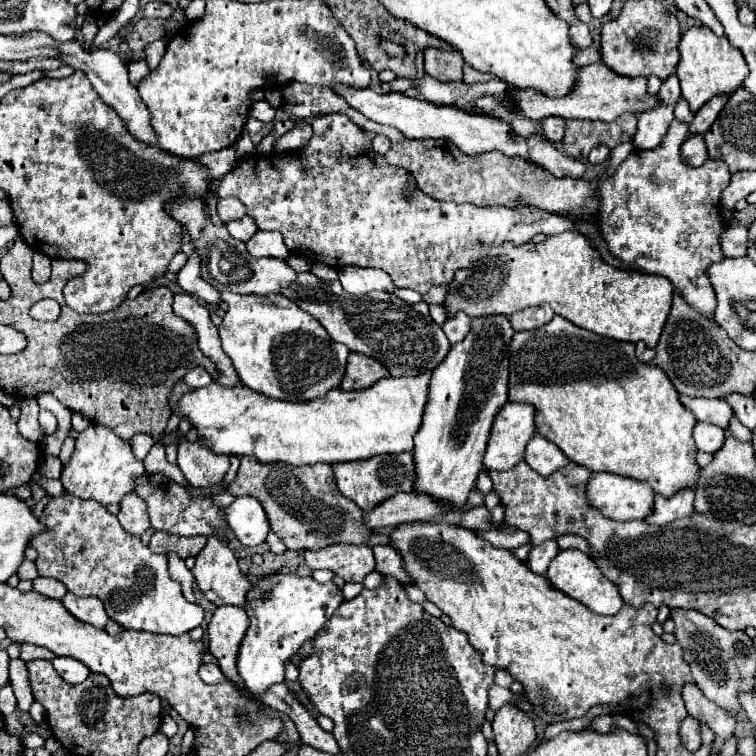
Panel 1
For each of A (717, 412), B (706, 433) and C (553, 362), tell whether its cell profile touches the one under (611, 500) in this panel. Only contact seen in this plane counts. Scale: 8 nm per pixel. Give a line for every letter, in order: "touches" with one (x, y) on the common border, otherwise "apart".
A: apart
B: apart
C: touches (627, 477)

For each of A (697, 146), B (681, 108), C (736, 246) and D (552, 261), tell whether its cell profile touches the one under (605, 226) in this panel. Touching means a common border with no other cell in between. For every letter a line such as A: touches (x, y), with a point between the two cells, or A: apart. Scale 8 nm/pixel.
A: touches (683, 161)
B: touches (681, 121)
C: touches (720, 242)
D: touches (654, 273)

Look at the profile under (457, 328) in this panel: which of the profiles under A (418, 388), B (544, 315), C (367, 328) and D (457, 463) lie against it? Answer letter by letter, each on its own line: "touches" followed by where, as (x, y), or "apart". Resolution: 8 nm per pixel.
A: apart
B: apart
C: touches (446, 335)
D: touches (465, 335)

